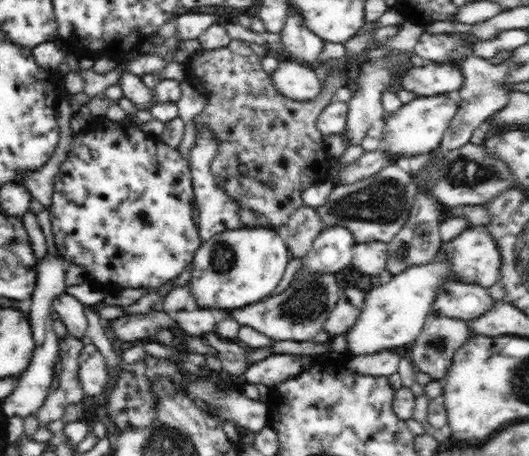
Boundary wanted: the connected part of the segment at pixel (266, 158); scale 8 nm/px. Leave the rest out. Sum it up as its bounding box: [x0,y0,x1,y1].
[187,28,377,230]

